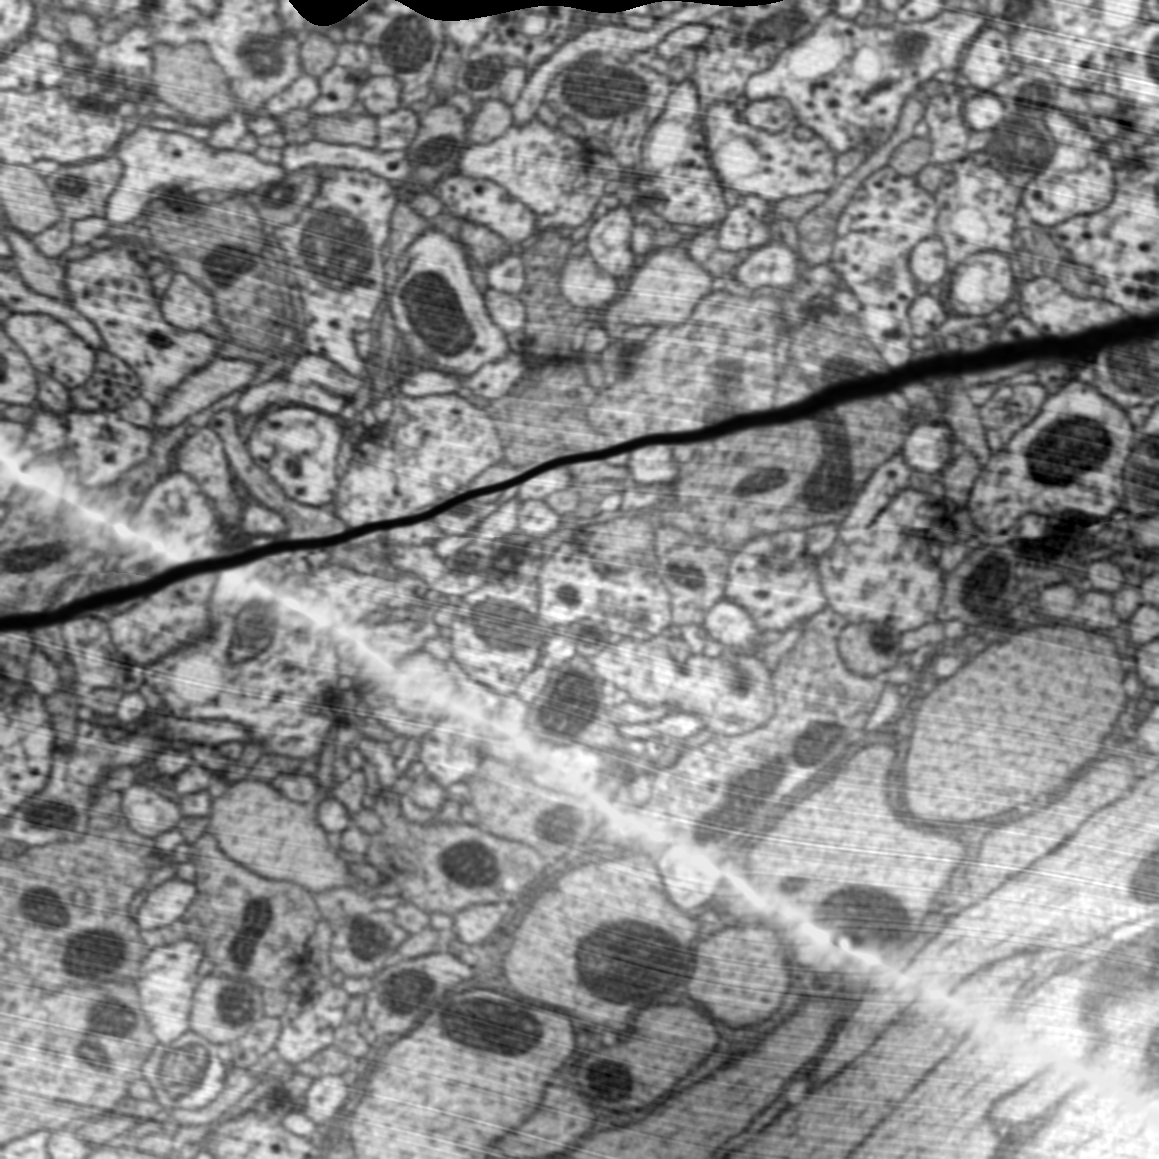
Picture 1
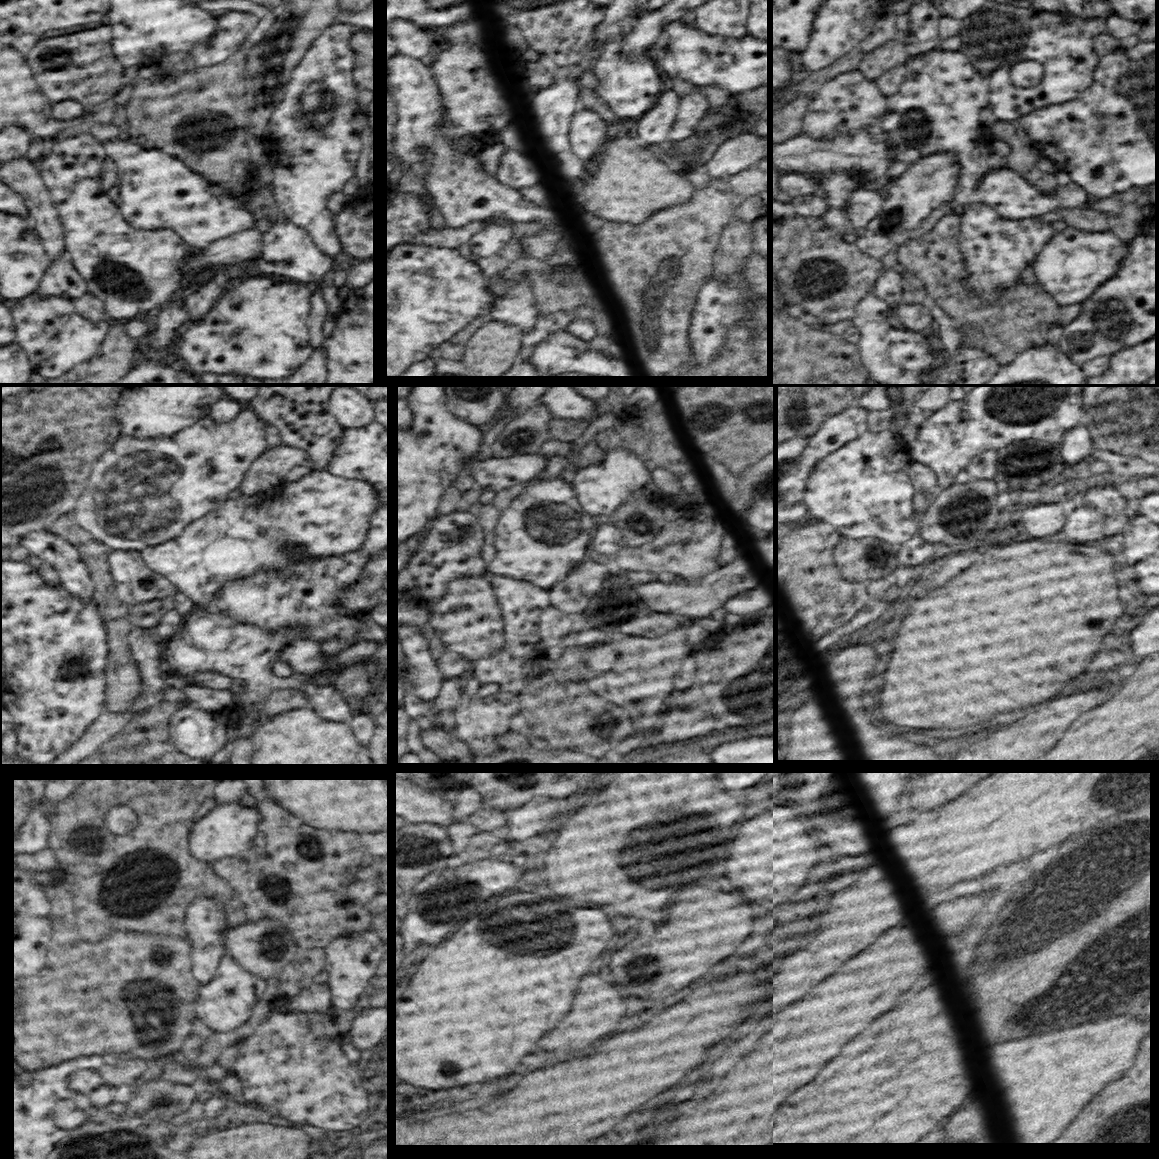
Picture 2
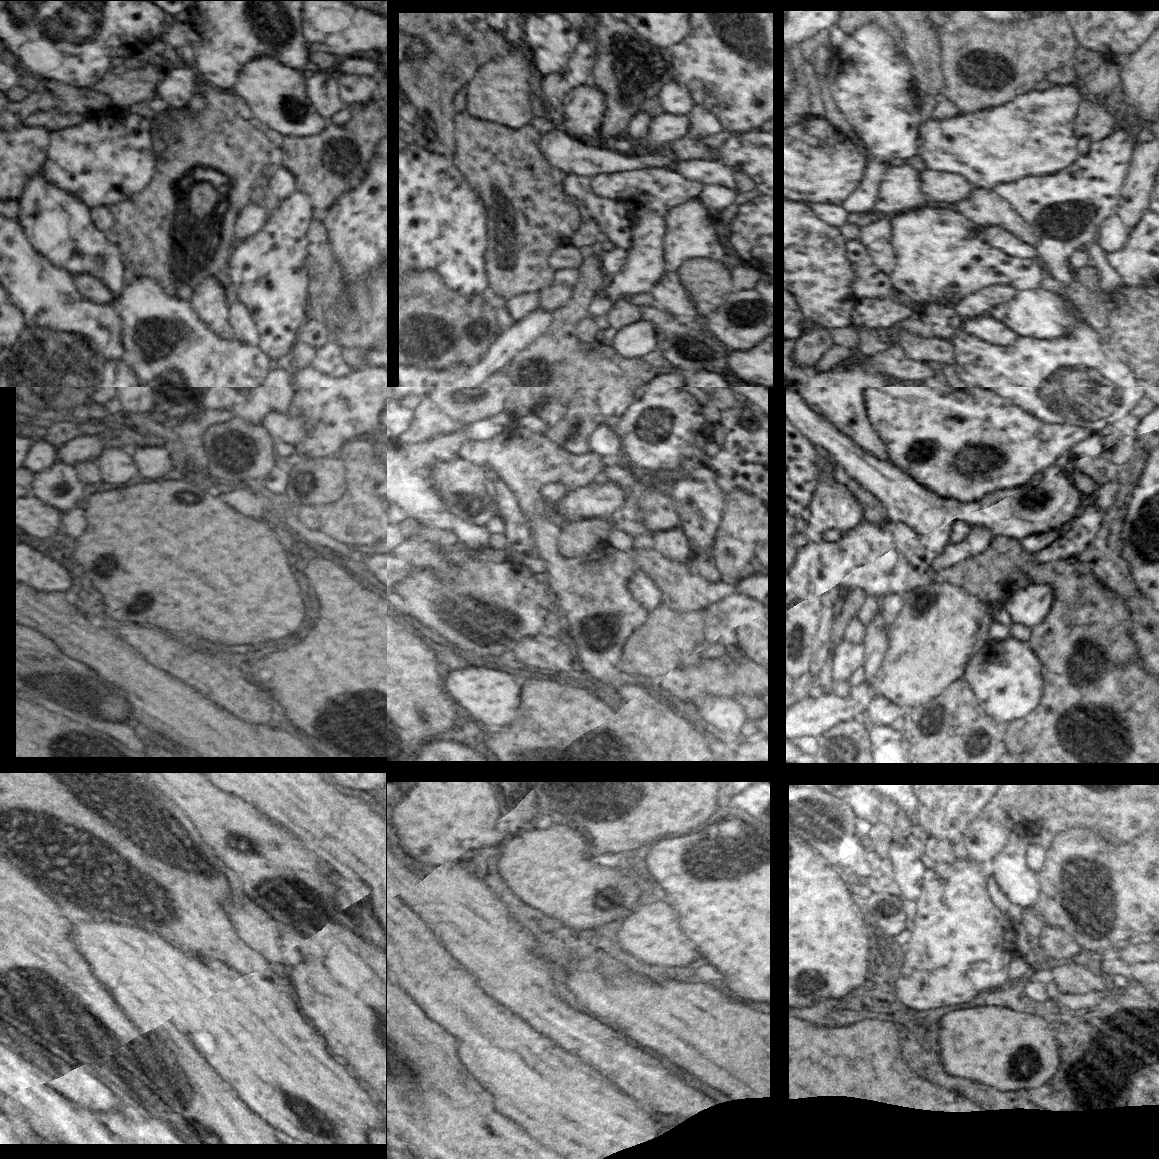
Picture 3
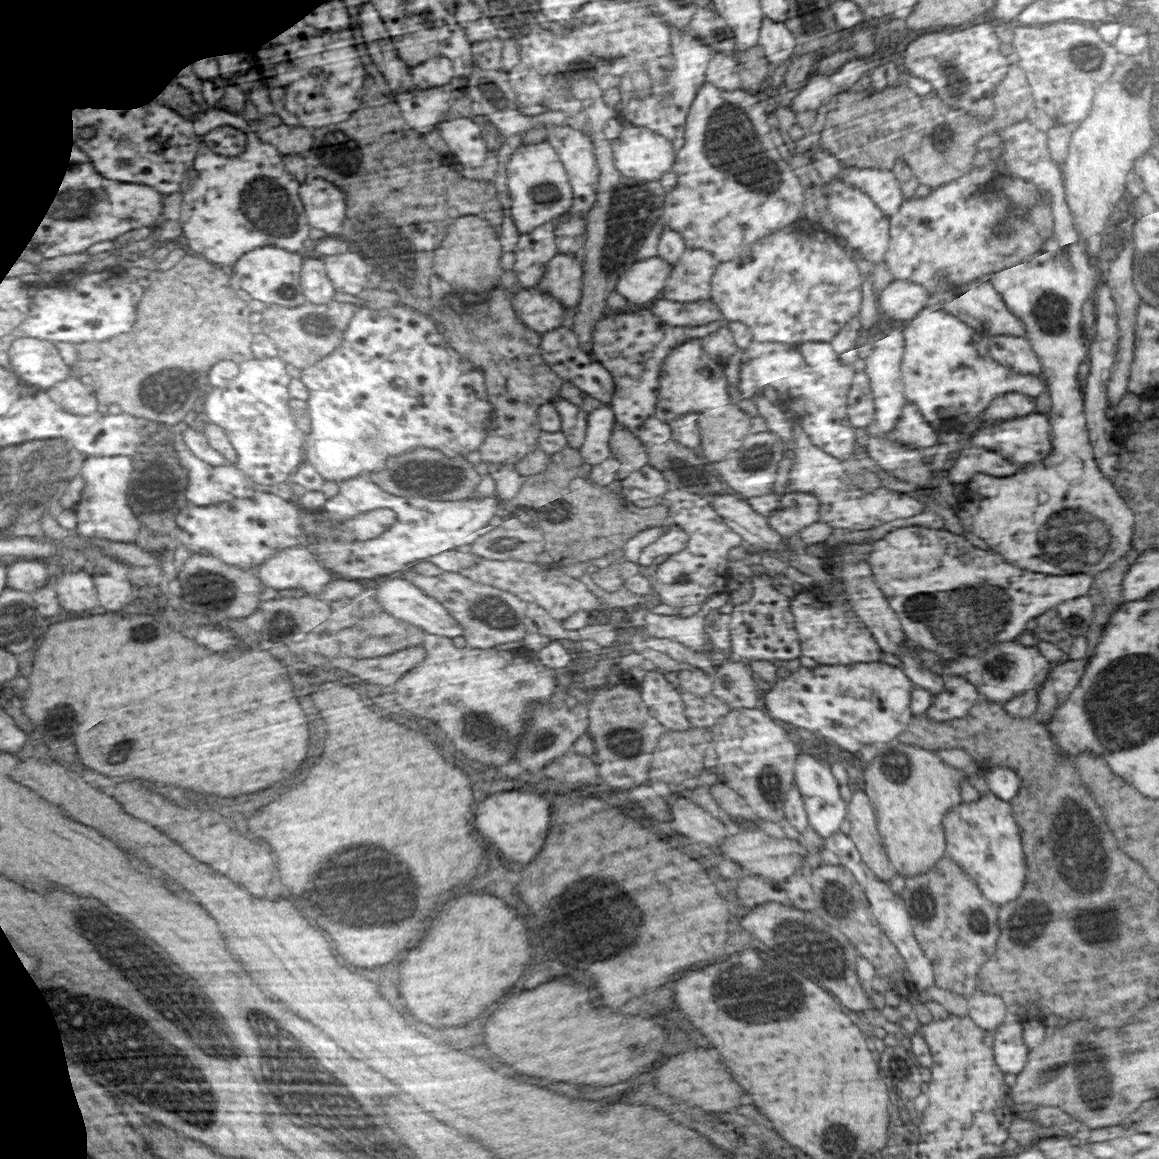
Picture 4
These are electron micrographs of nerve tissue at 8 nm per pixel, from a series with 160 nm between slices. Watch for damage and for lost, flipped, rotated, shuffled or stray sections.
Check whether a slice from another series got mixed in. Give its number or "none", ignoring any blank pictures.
none

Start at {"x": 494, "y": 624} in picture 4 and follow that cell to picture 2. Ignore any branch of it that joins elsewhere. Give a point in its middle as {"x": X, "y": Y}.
{"x": 696, "y": 599}

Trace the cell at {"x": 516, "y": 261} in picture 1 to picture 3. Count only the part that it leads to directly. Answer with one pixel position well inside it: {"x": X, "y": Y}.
{"x": 676, "y": 97}

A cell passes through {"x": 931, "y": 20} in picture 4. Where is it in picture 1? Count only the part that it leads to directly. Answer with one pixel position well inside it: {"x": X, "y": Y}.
{"x": 185, "y": 78}

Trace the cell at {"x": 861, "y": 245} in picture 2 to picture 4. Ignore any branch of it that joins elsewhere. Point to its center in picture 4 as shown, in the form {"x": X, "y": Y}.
{"x": 272, "y": 277}

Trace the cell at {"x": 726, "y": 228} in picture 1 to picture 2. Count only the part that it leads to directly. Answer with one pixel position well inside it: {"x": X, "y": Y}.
{"x": 692, "y": 108}

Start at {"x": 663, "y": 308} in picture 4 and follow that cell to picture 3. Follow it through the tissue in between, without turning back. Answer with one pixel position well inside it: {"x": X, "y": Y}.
{"x": 707, "y": 172}

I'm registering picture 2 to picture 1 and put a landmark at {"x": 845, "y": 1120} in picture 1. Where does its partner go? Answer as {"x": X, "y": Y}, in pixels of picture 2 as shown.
{"x": 852, "y": 1008}

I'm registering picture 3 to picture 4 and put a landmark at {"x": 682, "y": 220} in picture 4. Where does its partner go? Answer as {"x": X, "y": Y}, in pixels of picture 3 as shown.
{"x": 680, "y": 87}

